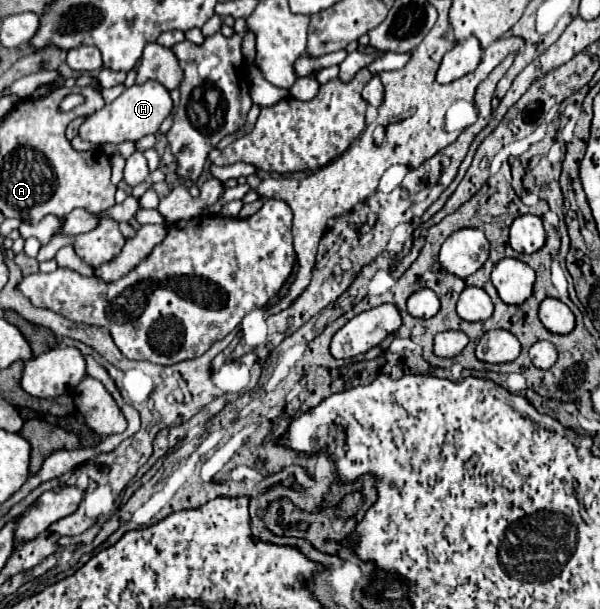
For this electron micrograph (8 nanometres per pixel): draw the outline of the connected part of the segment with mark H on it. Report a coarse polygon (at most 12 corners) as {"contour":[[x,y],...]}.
{"contour":[[163,84],[125,88],[91,114],[79,136],[93,144],[155,134],[173,110]]}

